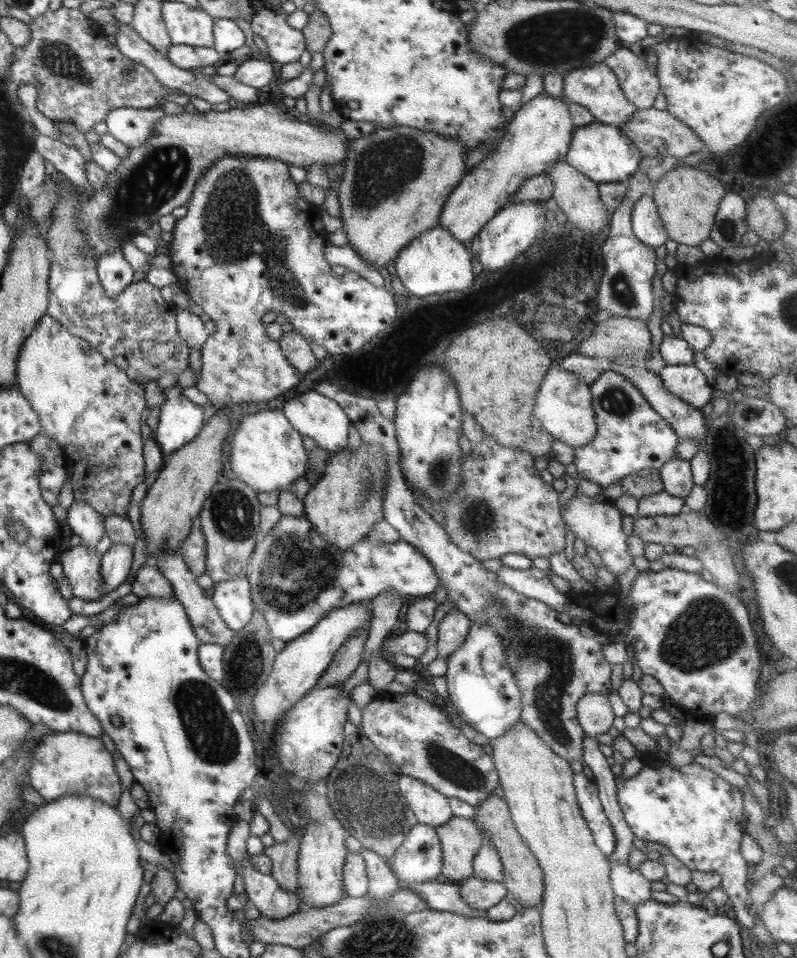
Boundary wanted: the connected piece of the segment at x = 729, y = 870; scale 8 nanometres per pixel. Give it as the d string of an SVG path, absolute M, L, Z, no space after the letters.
M690 763L673 767L669 764L657 764L653 768L641 768L635 776L623 780L618 776L615 780L617 803L623 814L623 821L631 830L634 838L645 842L654 842L664 846L683 866L690 871L716 872L721 877L721 888L725 890L735 913L734 921L751 929L754 918L749 916L750 898L745 889L747 879L747 863L739 855L739 842L744 834L745 819L743 816L742 794L739 790L716 776L708 769Z

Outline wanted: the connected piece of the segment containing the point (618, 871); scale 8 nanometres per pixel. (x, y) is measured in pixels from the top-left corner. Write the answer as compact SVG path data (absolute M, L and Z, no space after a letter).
M625 862L609 864L609 880L615 897L623 899L633 908L650 899L650 880L645 880L638 869L631 869Z

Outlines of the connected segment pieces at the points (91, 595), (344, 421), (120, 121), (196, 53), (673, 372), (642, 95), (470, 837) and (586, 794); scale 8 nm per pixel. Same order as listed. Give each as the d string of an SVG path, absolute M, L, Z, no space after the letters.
M83 544L72 546L65 553L61 550L56 562L61 564L63 576L71 587L73 597L85 602L102 597L100 558L93 549Z
M314 390L303 392L284 402L282 413L289 425L300 436L313 439L317 447L330 453L340 452L340 450L346 448L350 421L347 419L343 409L339 408L339 405L333 400L321 396Z
M121 107L110 110L104 118L109 133L115 140L129 148L137 148L146 143L156 127L156 122L164 116L159 108L134 109Z
M179 44L169 46L166 57L173 66L188 71L192 68L217 65L223 60L222 55L213 47L193 47Z
M679 364L679 366L665 365L658 370L667 392L674 394L680 401L700 409L709 402L713 391L712 384L692 364Z
M627 46L617 47L602 60L616 76L619 89L637 109L651 107L659 94L656 69L629 51Z
M451 816L445 824L435 827L442 850L441 874L459 884L472 876L474 854L481 847L481 836L472 819Z
M575 772L573 791L575 791L575 799L579 805L581 817L591 833L595 847L608 858L613 854L615 837L613 837L613 829L600 806L596 784L585 778L582 772Z

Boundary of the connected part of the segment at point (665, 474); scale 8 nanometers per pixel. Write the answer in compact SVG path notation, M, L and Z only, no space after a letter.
M669 459L659 468L663 491L671 496L684 499L693 488L692 474L688 461Z

